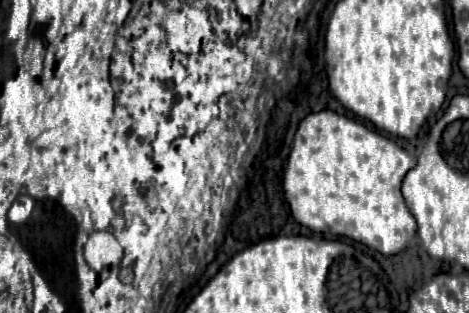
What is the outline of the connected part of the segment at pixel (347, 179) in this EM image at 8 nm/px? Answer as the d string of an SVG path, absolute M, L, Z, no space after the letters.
M324 110L318 114L310 114L300 122L288 164L284 168L284 194L294 220L310 228L312 232L346 236L372 250L378 250L384 256L394 256L404 252L410 240L416 236L416 220L410 214L400 192L404 176L414 166L416 158L390 138L342 114Z

